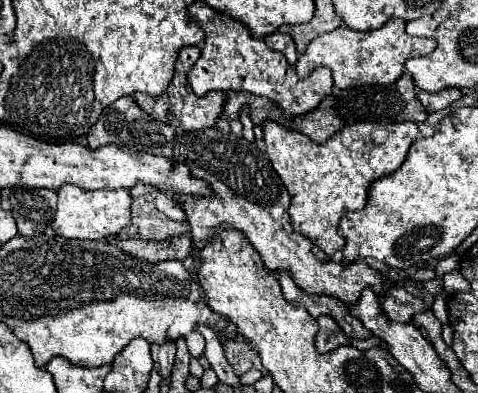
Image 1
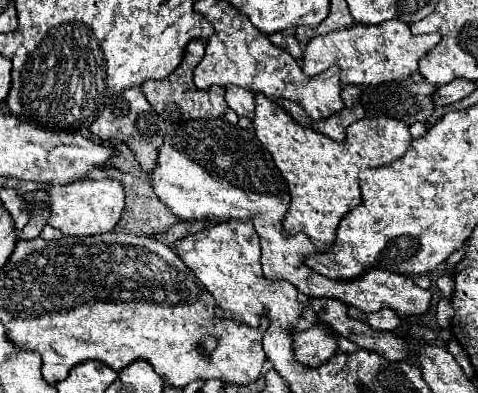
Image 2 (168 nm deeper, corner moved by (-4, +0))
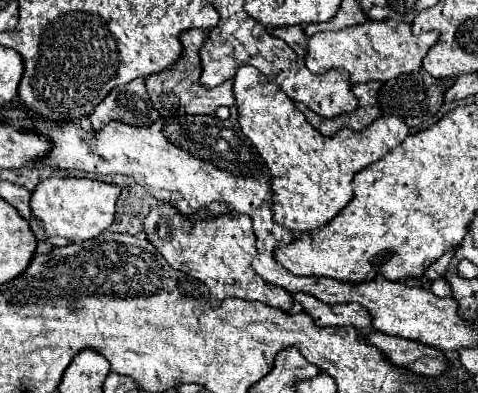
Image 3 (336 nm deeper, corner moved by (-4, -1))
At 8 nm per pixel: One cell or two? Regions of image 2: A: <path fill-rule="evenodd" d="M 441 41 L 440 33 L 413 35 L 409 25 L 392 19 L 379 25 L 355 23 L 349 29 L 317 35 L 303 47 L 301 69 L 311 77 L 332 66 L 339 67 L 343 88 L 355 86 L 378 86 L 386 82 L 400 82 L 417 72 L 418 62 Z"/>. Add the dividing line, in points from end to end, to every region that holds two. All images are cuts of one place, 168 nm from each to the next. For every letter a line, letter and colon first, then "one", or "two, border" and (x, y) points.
A: one

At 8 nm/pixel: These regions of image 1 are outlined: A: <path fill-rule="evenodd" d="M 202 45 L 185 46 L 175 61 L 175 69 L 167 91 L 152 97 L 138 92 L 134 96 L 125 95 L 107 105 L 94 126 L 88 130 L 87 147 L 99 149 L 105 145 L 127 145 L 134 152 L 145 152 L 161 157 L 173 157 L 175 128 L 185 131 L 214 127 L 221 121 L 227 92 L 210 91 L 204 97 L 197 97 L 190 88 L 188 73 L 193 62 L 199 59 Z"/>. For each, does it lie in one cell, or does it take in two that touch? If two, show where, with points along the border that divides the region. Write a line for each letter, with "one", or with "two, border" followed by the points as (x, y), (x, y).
A: two, border (134, 96), (133, 99), (151, 116), (174, 128)

